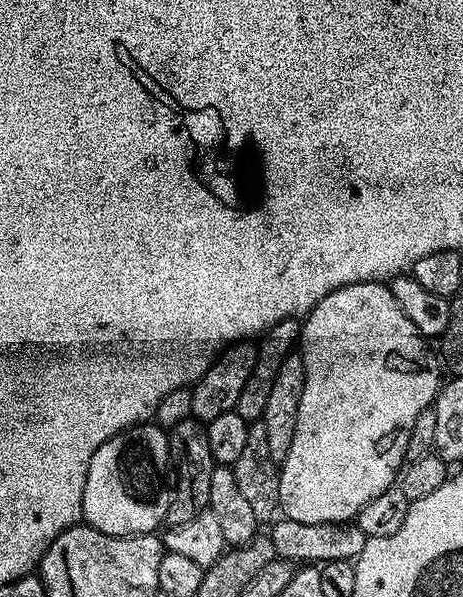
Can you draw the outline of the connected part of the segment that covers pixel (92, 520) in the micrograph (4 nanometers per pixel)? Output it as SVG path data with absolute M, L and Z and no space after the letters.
M149 421L110 437L90 457L86 489L82 493L82 519L104 535L150 535L168 518L170 490L170 456L168 431Z

